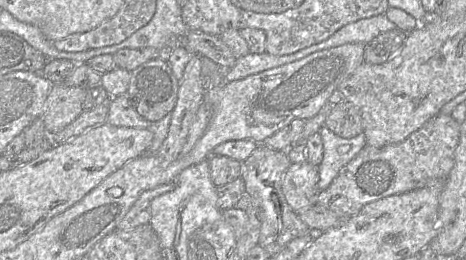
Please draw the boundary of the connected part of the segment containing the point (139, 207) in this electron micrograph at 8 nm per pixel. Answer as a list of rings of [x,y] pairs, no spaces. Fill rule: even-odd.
[[[170,182],[141,193],[127,214],[117,225],[116,230],[127,231],[137,226],[148,224],[151,218],[151,201],[164,193],[172,191],[174,188],[175,182]]]

